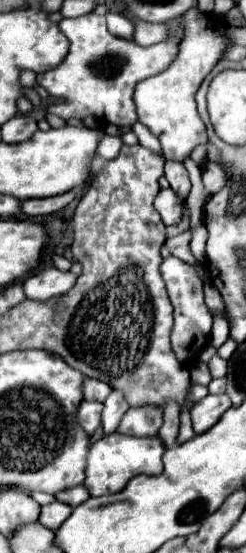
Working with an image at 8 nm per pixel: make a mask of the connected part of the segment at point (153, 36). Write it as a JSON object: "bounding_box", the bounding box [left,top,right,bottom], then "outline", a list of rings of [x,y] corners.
{"bounding_box":[131,19,167,47],"outline":[[[131,19],[131,21],[133,21],[133,25],[135,25],[135,33],[133,33],[135,43],[139,43],[139,45],[143,45],[143,47],[149,47],[149,45],[155,45],[155,43],[167,39],[167,25],[135,23],[135,19]]]}

